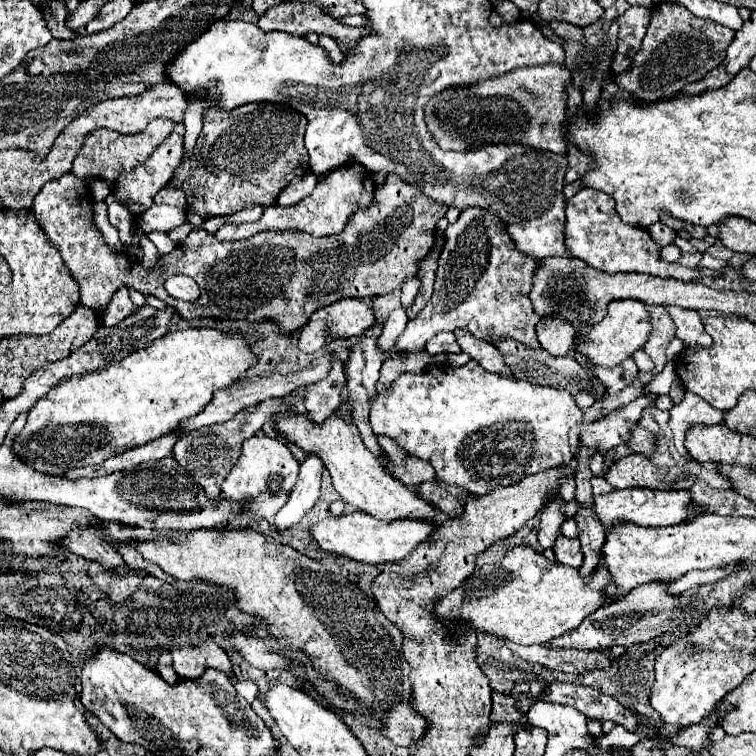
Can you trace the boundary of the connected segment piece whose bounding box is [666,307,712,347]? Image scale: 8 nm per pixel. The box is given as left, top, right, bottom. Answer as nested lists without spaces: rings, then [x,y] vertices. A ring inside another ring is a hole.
[[[666,307],[672,315],[678,331],[676,335],[684,339],[684,347],[708,347],[712,343],[712,337],[704,331],[704,325],[700,321],[700,315],[692,309],[680,309],[680,307]]]

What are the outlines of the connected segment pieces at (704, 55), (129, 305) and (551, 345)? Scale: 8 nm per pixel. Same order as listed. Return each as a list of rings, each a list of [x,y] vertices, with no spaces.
[[[660,3],[642,39],[642,47],[634,55],[632,65],[622,75],[616,75],[614,81],[620,89],[632,93],[636,99],[668,99],[688,83],[700,81],[708,71],[718,67],[724,61],[726,47],[732,43],[732,39],[732,29],[708,19],[694,17],[686,7],[680,7],[678,3]]]
[[[120,287],[112,295],[112,299],[110,299],[110,303],[108,303],[106,311],[104,311],[104,321],[102,323],[108,325],[108,327],[112,327],[112,325],[120,323],[122,319],[126,319],[128,315],[134,315],[134,313],[136,313],[136,305],[130,301],[128,289]]]
[[[556,313],[542,317],[540,323],[536,325],[536,331],[538,331],[540,347],[546,349],[554,357],[568,355],[568,351],[574,345],[572,337],[574,337],[576,331],[574,331],[572,323],[568,323],[566,319],[562,319]]]

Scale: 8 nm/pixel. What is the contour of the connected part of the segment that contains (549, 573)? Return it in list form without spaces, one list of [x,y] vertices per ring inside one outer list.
[[[520,545],[510,549],[500,563],[482,565],[466,577],[460,587],[440,597],[434,605],[434,615],[446,629],[458,629],[458,625],[468,623],[486,635],[516,645],[548,643],[550,639],[578,627],[582,619],[604,605],[604,587],[608,583],[610,577],[604,565],[600,565],[586,583],[578,569],[552,563],[532,547]]]

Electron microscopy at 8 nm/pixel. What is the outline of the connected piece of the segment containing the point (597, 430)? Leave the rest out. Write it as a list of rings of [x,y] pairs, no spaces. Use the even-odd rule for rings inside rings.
[[[642,395],[630,405],[620,407],[594,423],[582,425],[578,431],[578,443],[582,447],[596,449],[598,453],[606,453],[608,449],[622,445],[624,441],[628,441],[628,433],[639,422],[642,409],[646,405],[648,397]]]

